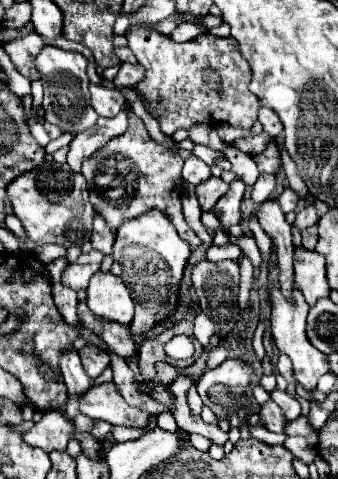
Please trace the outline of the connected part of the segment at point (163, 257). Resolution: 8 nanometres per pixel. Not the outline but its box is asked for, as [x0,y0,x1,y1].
[111,210,189,334]

